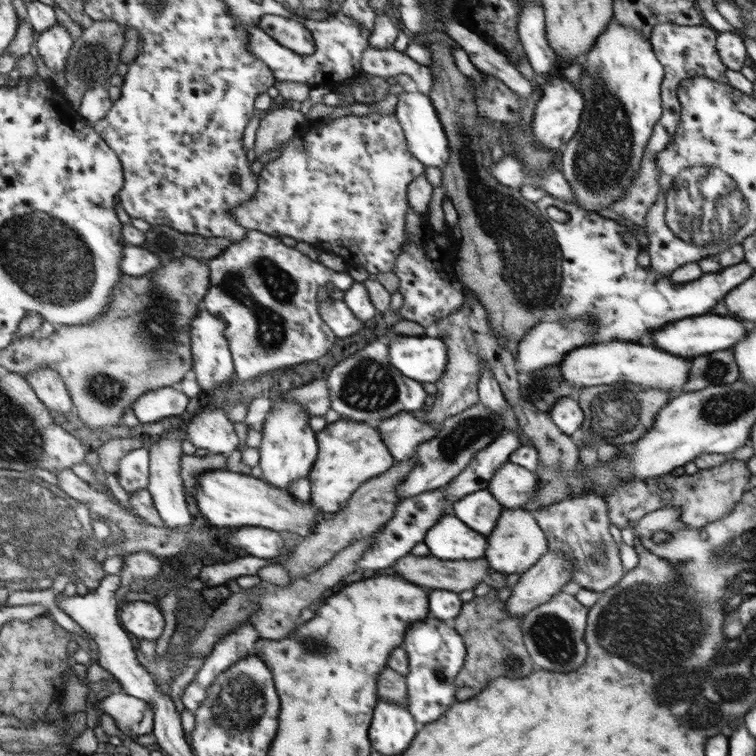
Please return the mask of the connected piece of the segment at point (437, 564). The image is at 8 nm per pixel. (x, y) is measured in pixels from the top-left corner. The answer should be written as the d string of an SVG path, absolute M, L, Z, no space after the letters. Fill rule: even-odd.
M409 553L393 565L398 576L408 576L416 584L428 588L446 588L455 593L474 590L487 575L490 562L480 560L442 560L434 556L414 556Z

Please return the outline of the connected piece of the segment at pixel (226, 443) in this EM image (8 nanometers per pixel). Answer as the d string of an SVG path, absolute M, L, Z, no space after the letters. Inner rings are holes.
M206 404L188 422L188 440L196 448L206 448L210 454L223 454L228 458L239 448L240 439L226 415L227 410Z

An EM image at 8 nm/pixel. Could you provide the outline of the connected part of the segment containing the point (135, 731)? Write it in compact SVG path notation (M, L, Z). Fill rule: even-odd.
M108 680L104 684L104 696L98 703L98 708L112 716L123 734L132 739L155 733L154 706L142 698L123 697L118 682Z

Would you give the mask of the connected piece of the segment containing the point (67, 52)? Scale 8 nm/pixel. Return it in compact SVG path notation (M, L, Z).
M61 23L40 34L38 40L39 54L43 57L47 67L54 74L63 74L66 79L66 66L68 66L68 60L70 60L74 46L74 38L70 36L70 32Z

